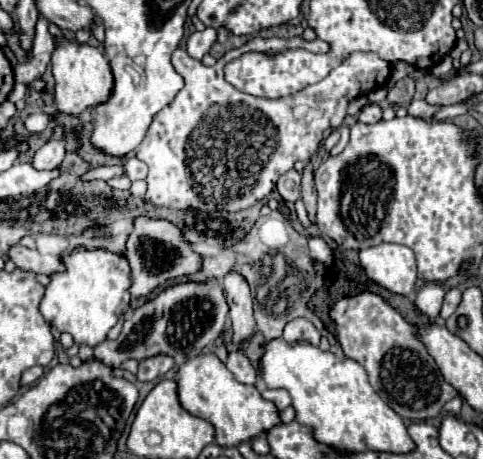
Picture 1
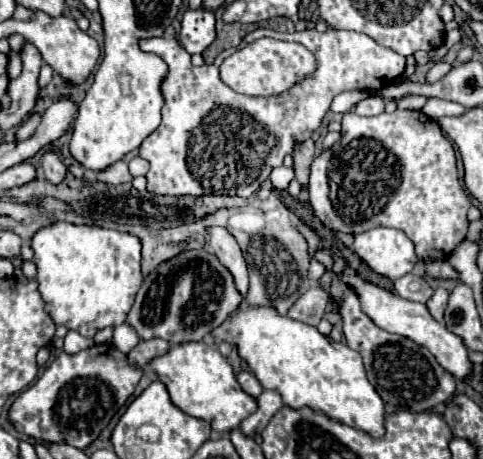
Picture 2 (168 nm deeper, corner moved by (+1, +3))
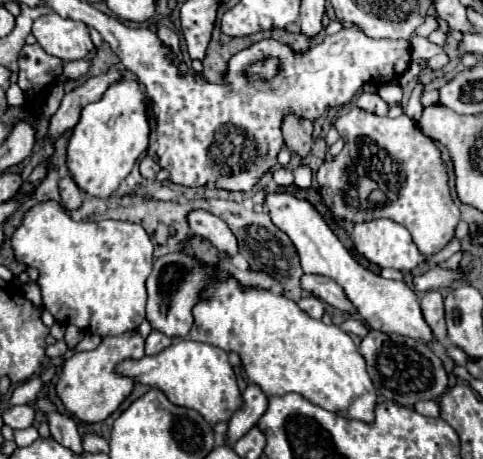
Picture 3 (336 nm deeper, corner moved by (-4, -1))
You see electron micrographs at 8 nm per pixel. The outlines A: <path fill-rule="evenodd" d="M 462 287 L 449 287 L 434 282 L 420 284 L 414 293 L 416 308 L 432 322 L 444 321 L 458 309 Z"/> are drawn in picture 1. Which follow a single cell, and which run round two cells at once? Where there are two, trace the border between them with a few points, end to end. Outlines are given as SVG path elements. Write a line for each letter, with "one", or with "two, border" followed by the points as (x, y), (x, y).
A: two, border (446, 288), (438, 314), (440, 319)

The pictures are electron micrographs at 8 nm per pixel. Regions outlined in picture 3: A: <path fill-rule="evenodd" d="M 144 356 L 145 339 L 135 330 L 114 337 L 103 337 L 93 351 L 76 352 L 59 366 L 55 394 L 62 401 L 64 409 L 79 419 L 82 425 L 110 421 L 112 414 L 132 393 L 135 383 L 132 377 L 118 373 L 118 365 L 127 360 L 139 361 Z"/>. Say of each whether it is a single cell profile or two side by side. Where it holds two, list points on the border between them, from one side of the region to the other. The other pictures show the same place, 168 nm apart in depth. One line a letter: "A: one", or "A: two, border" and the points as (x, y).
A: one

